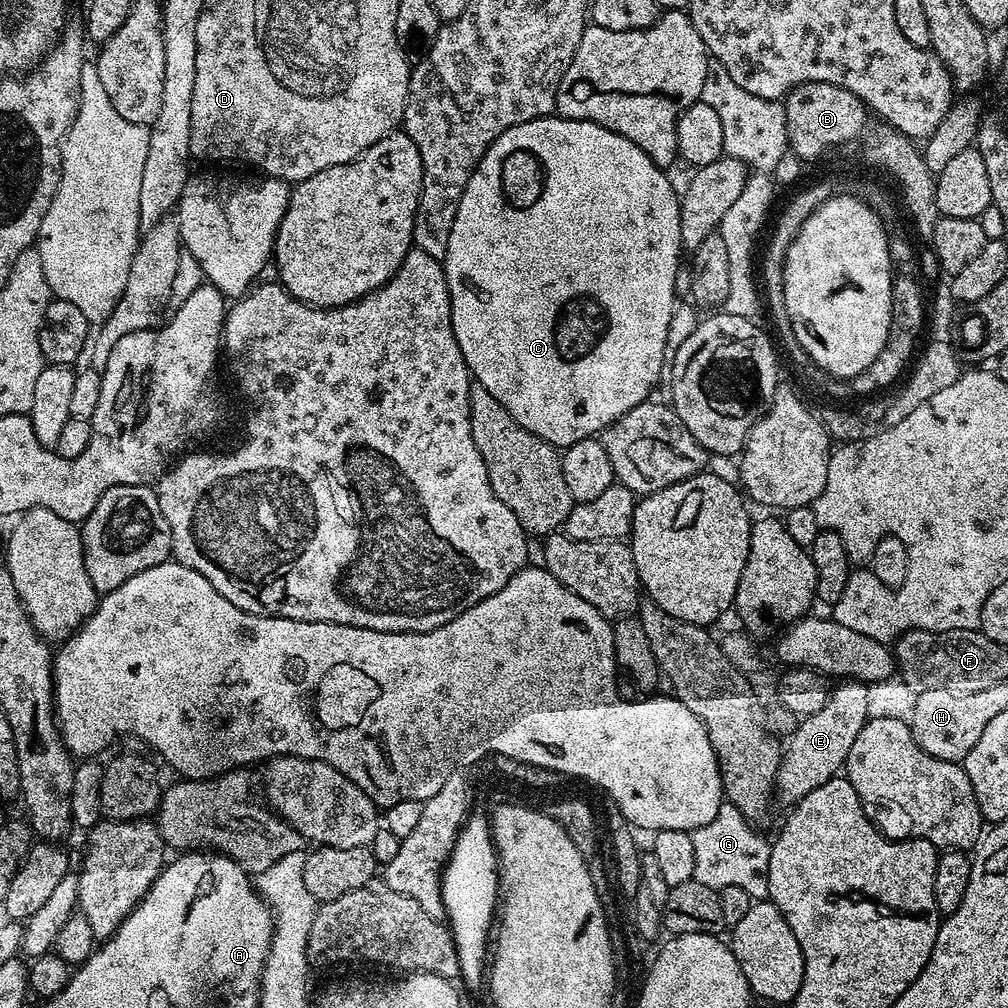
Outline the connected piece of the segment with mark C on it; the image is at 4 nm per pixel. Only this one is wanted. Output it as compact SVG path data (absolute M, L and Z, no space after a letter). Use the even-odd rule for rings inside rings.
M555 114L543 116L530 122L522 122L518 126L510 126L490 145L486 154L478 162L476 169L472 171L470 182L466 182L466 190L462 194L462 202L458 202L458 214L454 214L454 226L450 230L450 246L446 250L444 259L444 273L448 279L448 293L452 303L452 329L454 338L462 350L462 358L466 362L468 371L475 383L486 386L502 406L511 416L526 430L538 434L538 438L545 440L547 444L553 444L556 449L563 450L569 448L574 442L595 437L597 434L609 428L622 414L634 410L634 406L644 403L653 395L652 387L660 380L660 375L666 372L666 353L668 348L668 331L672 328L672 311L676 308L676 271L680 268L680 198L677 189L672 189L672 184L668 181L669 173L665 169L659 168L634 142L630 142L625 136L620 136L616 132L611 132L609 128L603 128L600 124L586 122L585 120L566 120L563 116Z

